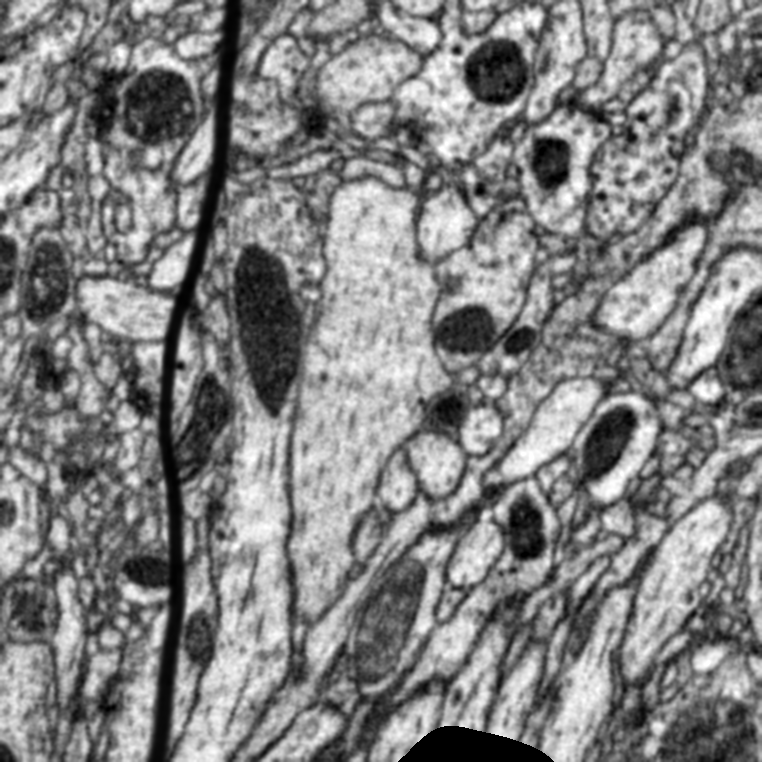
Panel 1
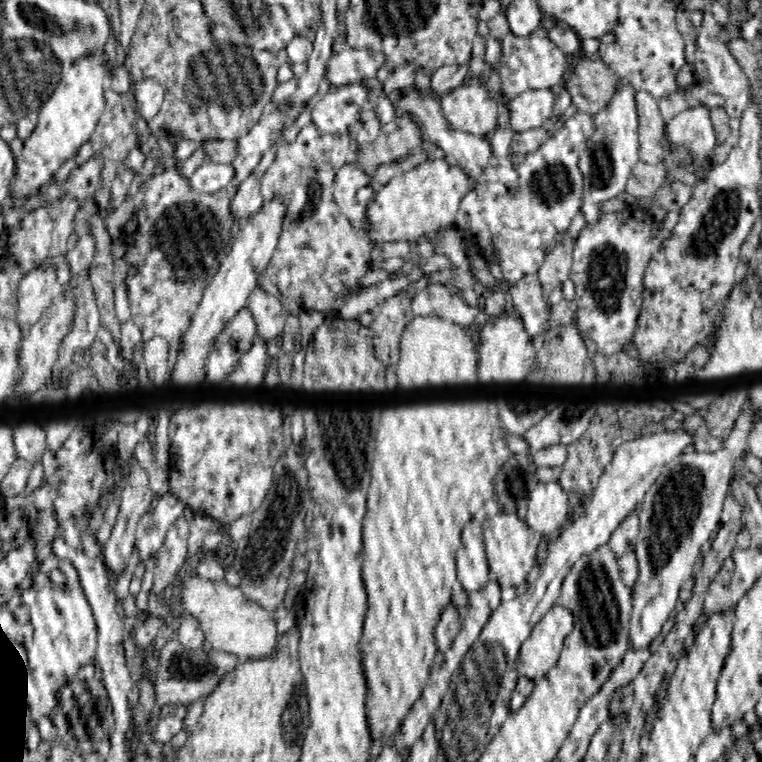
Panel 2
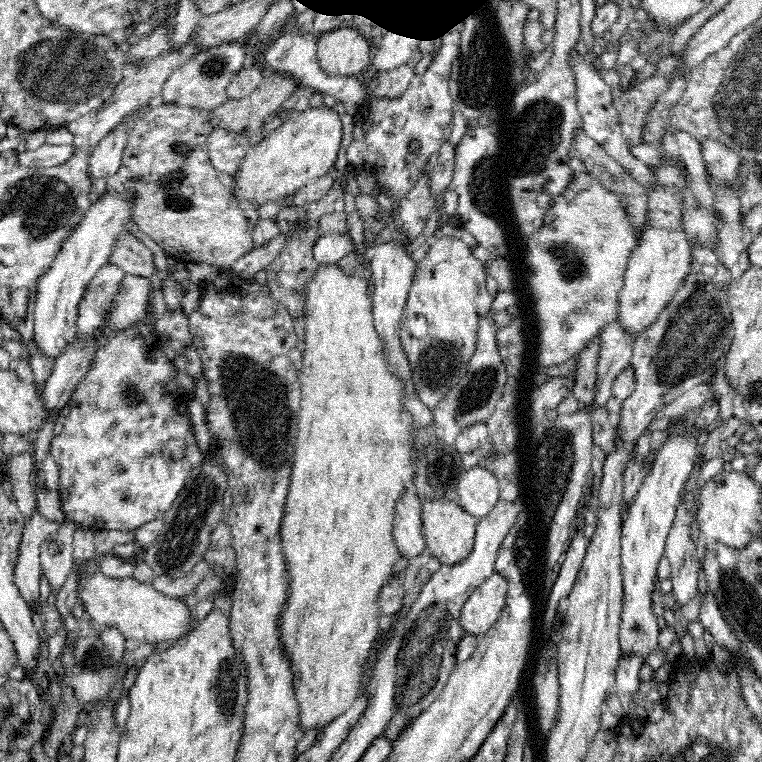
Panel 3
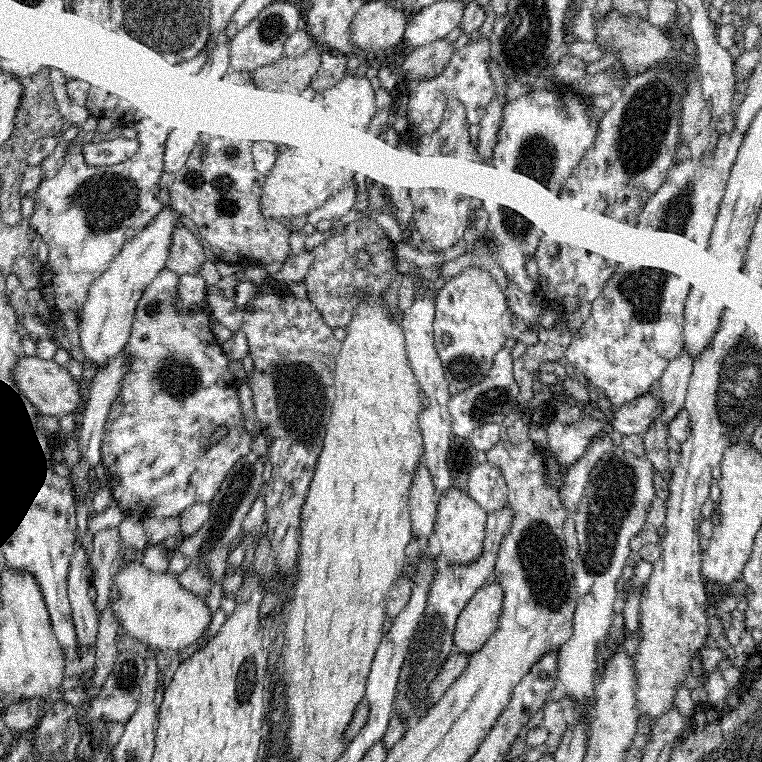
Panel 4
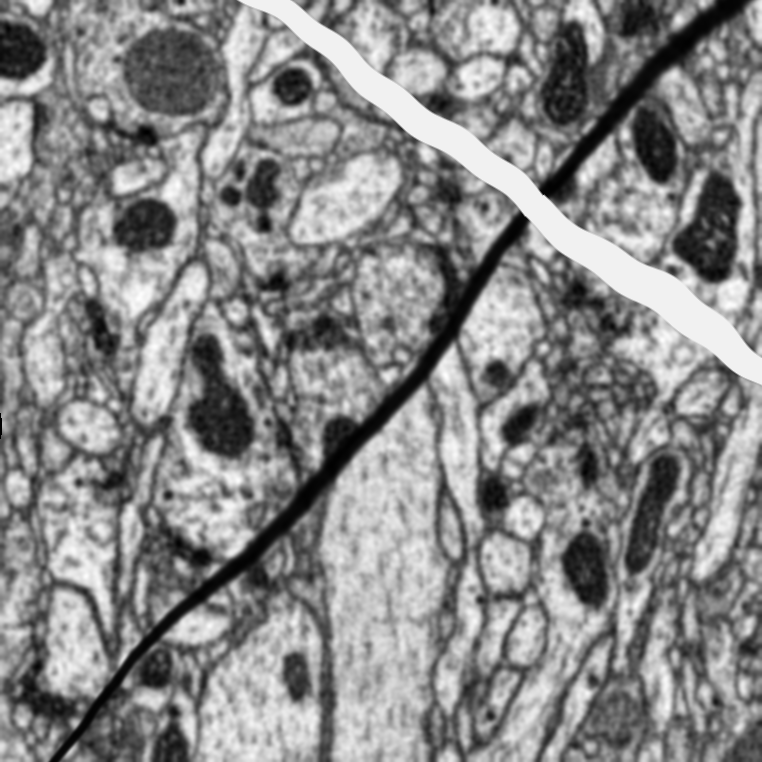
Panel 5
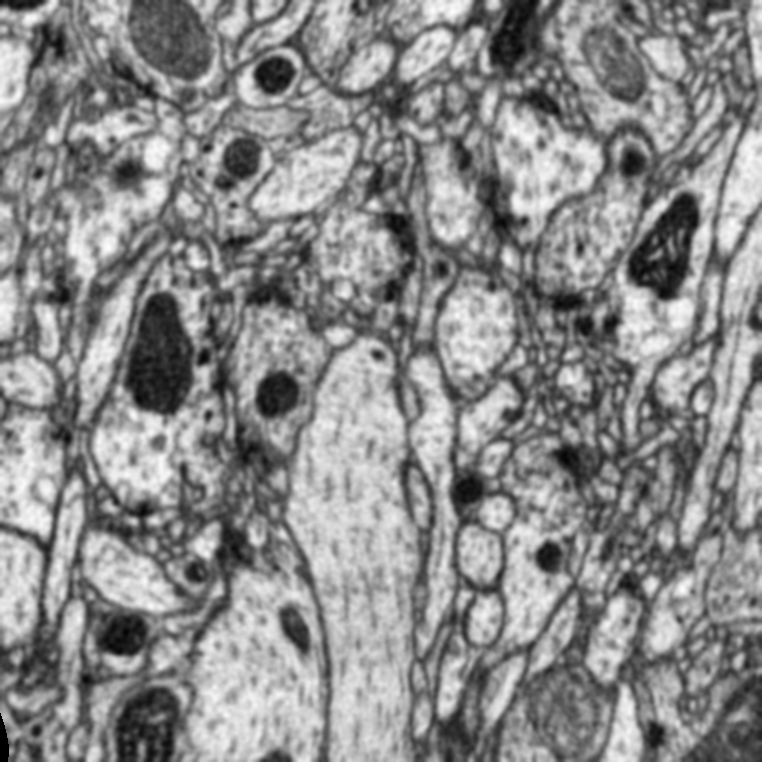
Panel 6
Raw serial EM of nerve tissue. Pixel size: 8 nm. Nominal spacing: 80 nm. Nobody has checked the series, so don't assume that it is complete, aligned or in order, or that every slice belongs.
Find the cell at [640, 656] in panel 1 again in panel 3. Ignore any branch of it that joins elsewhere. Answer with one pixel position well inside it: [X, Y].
[655, 507]

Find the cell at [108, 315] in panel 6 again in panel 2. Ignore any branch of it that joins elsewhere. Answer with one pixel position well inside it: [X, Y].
[227, 293]

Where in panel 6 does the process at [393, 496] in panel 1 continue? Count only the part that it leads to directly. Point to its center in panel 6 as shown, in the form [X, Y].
[422, 507]

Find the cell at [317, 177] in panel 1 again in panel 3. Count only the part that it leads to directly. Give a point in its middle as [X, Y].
[289, 274]

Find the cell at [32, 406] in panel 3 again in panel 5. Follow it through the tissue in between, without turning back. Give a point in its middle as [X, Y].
[95, 430]

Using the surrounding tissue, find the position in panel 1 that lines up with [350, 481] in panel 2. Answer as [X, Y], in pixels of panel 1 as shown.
[277, 401]

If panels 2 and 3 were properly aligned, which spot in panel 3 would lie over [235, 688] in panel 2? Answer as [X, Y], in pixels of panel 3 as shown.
[162, 676]

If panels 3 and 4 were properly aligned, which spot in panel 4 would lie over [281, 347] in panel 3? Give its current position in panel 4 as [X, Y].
[318, 341]

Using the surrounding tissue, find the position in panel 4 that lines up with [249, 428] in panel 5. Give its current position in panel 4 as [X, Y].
[202, 379]

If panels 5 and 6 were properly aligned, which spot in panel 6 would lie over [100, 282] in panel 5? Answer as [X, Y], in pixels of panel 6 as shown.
[71, 228]

